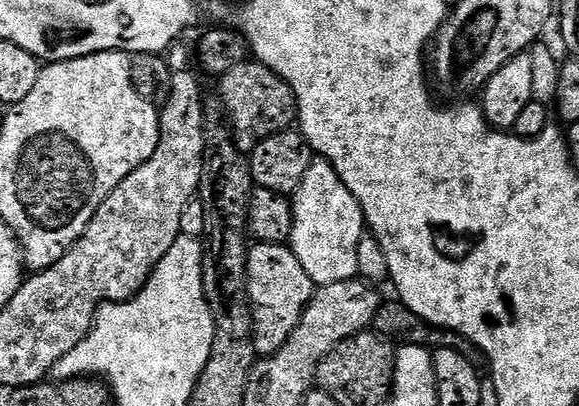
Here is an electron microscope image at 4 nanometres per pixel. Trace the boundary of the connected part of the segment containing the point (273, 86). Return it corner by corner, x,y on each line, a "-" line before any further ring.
255,59
239,63
239,67
231,67
231,71
219,79
219,85
224,116
237,146
243,151
252,151
260,141
273,133
281,133
297,121
297,100
289,84

